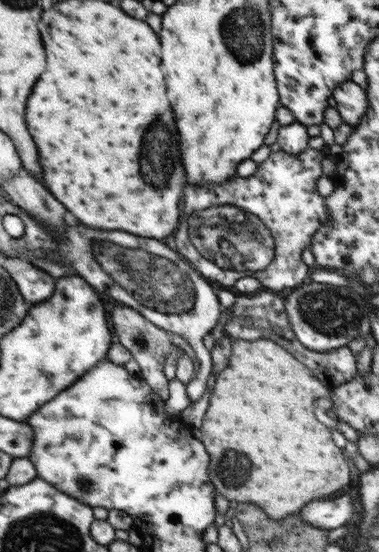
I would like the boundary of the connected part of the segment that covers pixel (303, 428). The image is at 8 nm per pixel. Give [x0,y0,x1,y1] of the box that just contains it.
[197,339,349,520]

